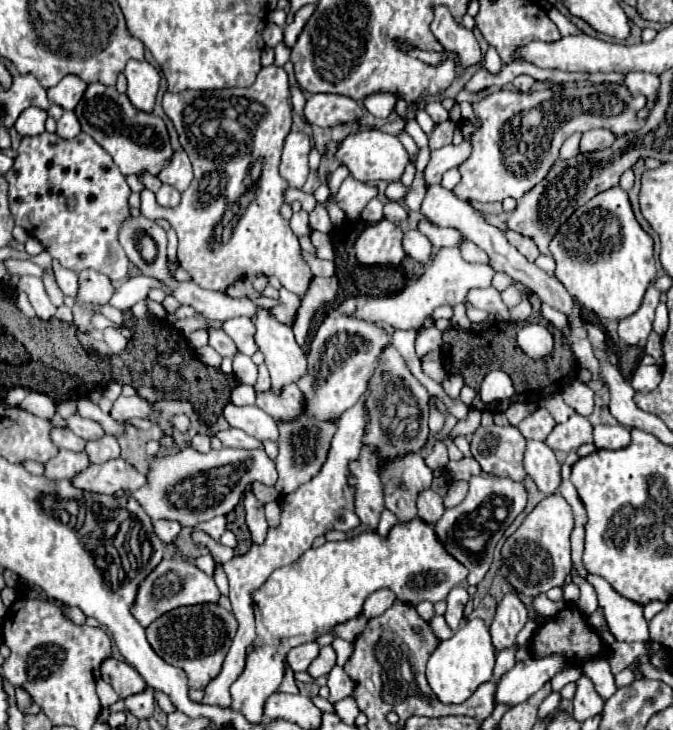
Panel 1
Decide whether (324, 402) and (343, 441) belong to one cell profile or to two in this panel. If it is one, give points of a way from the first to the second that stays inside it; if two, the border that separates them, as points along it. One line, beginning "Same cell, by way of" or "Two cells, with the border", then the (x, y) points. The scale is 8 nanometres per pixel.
Two cells, with the border (324, 461), (327, 457), (330, 443), (336, 434), (337, 420), (339, 420), (341, 414), (346, 409), (350, 409), (350, 407), (356, 404)

